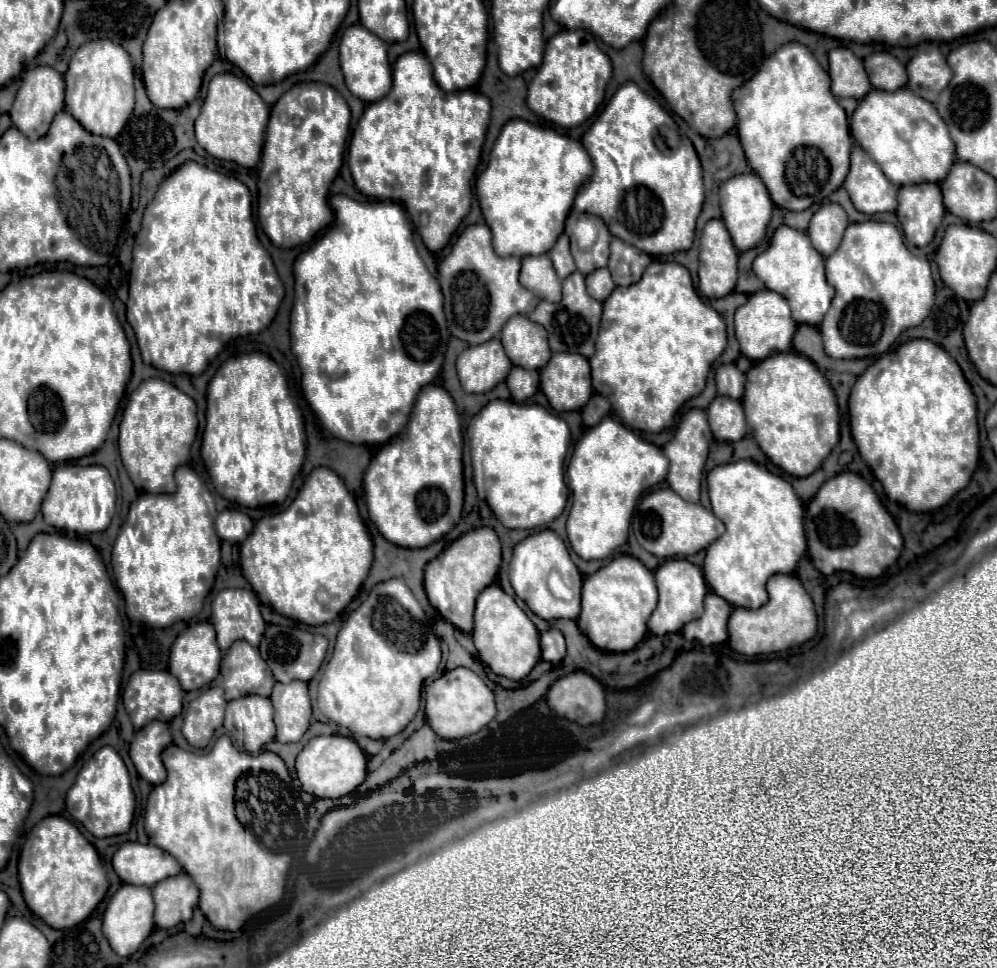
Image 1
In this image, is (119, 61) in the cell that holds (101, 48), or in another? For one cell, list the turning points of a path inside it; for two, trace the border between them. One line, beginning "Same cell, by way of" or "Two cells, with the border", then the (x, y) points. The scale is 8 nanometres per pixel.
Same cell, by way of (108, 52)

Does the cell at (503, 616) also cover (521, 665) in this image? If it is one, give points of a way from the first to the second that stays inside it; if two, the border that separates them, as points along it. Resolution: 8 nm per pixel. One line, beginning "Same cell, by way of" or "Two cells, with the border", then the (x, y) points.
Same cell, by way of (500, 641)

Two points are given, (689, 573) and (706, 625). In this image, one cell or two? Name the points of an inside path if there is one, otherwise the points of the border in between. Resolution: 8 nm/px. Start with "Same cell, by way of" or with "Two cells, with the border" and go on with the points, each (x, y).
Two cells, with the border (681, 632), (684, 625), (702, 617), (704, 614), (704, 599), (707, 592), (710, 591)

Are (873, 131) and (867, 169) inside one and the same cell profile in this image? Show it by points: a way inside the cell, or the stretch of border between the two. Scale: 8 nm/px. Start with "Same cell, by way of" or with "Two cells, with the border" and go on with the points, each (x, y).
Two cells, with the border (854, 143), (860, 144), (861, 148), (880, 166), (884, 175), (894, 185), (899, 186)

